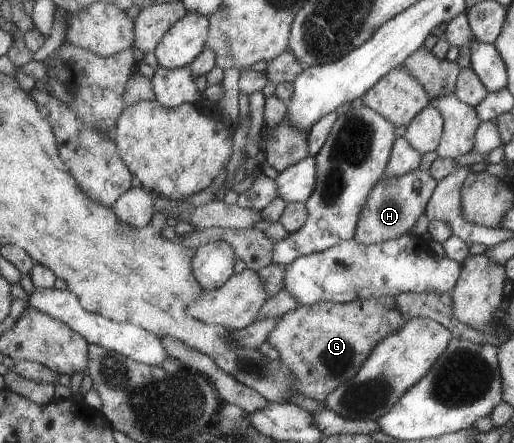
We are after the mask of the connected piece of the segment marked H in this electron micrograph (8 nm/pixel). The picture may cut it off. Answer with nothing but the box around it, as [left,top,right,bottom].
[354,170,438,244]

